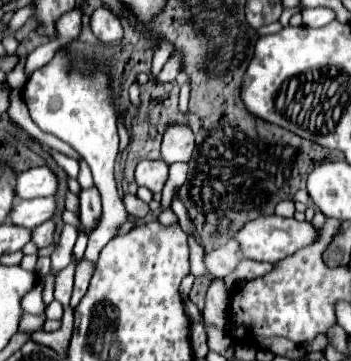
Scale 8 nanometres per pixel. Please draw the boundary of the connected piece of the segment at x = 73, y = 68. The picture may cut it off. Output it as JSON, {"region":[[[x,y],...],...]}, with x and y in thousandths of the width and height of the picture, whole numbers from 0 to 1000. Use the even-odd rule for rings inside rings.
{"region":[[[165,139],[154,161],[108,188],[85,222],[74,222],[63,244],[68,283],[85,305],[85,321],[108,355],[125,366],[142,366],[199,399],[262,465],[268,510],[279,515],[291,537],[291,615],[256,648],[251,687],[239,704],[239,720],[262,726],[274,742],[285,693],[319,665],[336,643],[336,626],[359,609],[359,576],[336,543],[336,521],[325,504],[325,443],[336,432],[336,360],[330,360],[330,294],[325,294],[325,260],[319,260],[319,211],[308,188],[279,177],[279,166],[205,166],[188,139]]]}

